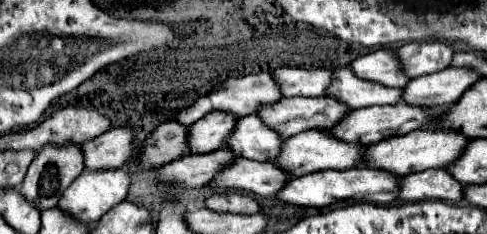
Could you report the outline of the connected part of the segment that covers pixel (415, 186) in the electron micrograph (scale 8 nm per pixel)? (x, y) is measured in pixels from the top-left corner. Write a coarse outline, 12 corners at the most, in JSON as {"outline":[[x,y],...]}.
{"outline":[[445,169],[403,177],[401,201],[463,201]]}

